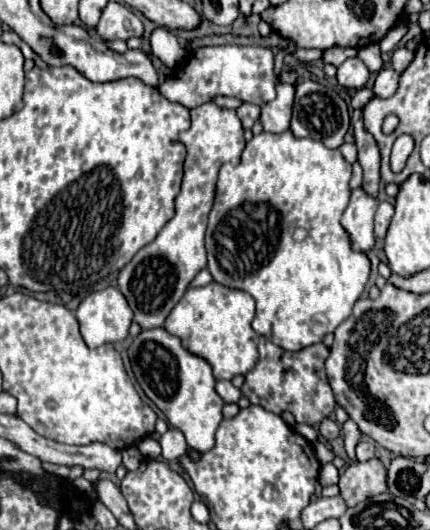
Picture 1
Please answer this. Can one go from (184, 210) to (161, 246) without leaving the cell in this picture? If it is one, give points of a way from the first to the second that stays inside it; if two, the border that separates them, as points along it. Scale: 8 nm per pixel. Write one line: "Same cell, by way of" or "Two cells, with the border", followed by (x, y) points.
Same cell, by way of (174, 228)

